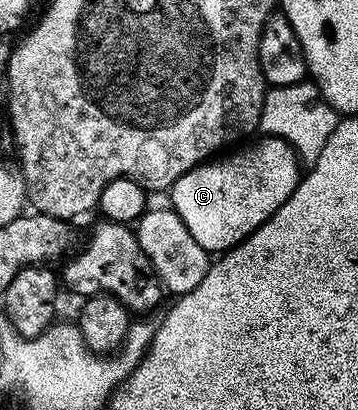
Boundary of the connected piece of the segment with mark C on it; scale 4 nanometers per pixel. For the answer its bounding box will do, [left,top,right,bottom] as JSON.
[169,135,304,254]

